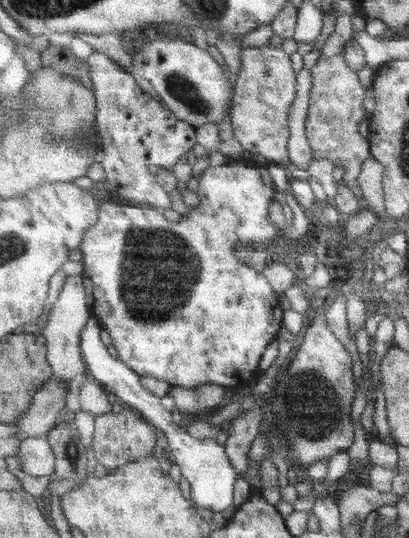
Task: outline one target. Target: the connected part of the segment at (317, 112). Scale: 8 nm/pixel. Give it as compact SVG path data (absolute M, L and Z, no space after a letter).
M343 50L331 58L319 58L311 68L314 75L310 116L308 119L308 138L313 146L316 159L330 159L337 165L345 166L343 182L351 186L363 198L364 191L359 183L364 164L373 156L370 138L363 137L361 123L369 119L365 110L367 88L361 83L361 76L347 61Z

